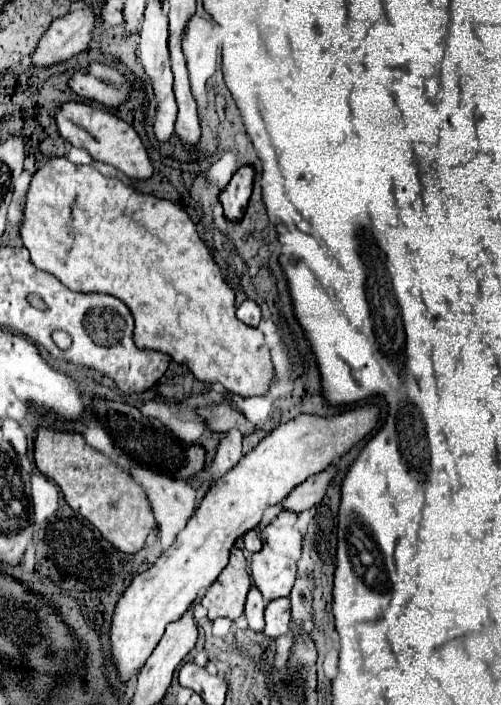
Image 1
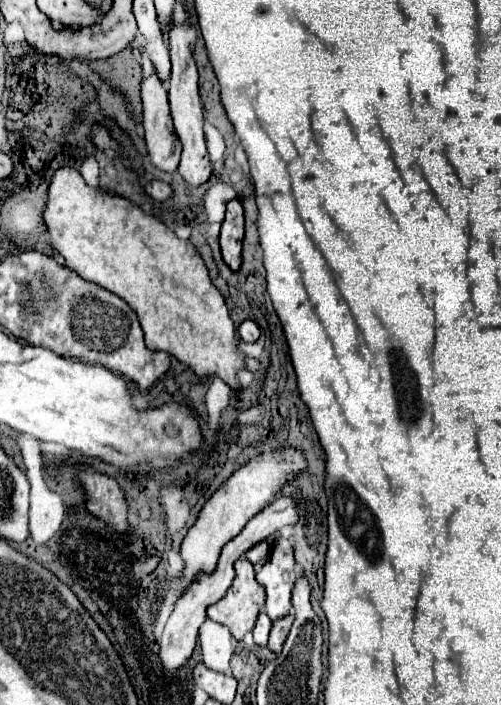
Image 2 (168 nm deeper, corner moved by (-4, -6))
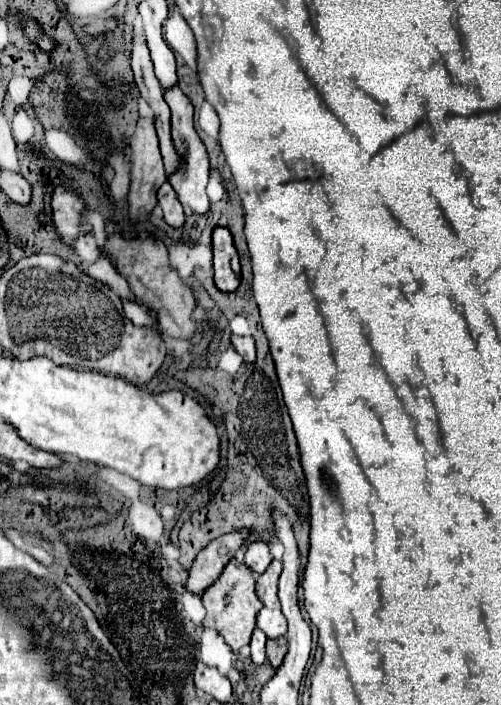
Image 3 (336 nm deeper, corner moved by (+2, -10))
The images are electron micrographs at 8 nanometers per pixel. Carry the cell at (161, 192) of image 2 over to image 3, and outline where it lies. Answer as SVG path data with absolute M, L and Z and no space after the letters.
M163 183L161 185L161 191L157 193L157 199L159 199L159 207L163 211L163 219L167 225L171 227L183 227L185 223L185 215L183 215L183 207L173 191L173 187L169 183Z

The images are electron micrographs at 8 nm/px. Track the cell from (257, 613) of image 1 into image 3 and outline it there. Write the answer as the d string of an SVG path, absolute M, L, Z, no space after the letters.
M255 629L253 631L253 637L251 637L251 661L255 663L255 665L261 665L261 663L265 663L265 641L267 641L267 637L265 637L265 633L263 631L259 631L259 629Z

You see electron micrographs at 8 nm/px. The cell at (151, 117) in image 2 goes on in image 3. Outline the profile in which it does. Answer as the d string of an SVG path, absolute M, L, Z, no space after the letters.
M139 119L135 133L129 139L131 147L131 187L129 187L129 223L137 225L141 219L141 209L149 217L157 205L157 189L165 183L165 171L163 171L163 159L159 153L159 143L157 143L157 133L155 133L155 123L153 119Z

